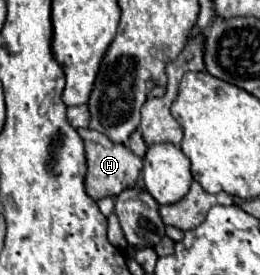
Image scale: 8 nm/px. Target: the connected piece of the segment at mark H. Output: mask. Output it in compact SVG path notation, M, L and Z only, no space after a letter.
M79 129L81 139L85 141L85 153L87 153L87 177L85 177L85 189L87 195L95 201L103 199L103 197L117 197L123 189L133 187L139 179L139 173L143 169L143 161L141 157L137 157L131 149L127 149L125 145L113 143L107 135L93 131L93 129Z

